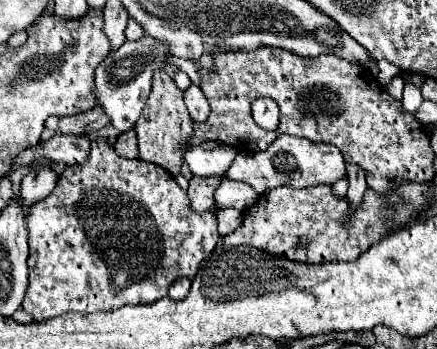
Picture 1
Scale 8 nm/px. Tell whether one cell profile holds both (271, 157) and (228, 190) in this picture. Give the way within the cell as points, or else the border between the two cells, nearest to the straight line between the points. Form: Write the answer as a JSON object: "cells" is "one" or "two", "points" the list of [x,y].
{"cells":"two","points":[[224,178],[233,181],[242,181],[245,183],[249,183],[249,185],[251,187],[254,187],[254,190],[257,191],[257,193],[260,196]]}

